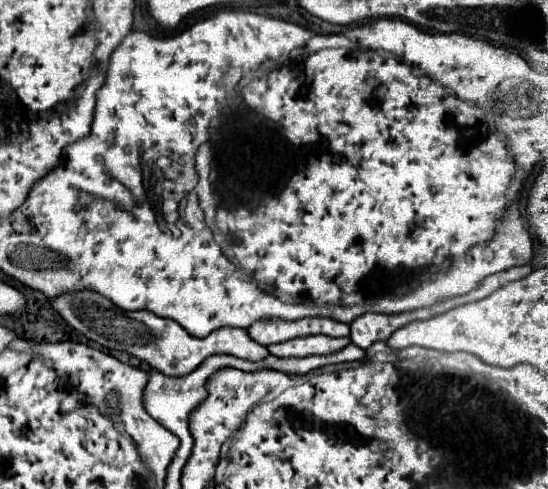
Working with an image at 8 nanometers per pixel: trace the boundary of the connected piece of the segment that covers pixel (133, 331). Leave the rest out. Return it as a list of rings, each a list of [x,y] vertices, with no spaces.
[[[72,292],[60,296],[52,300],[52,308],[88,340],[94,340],[108,350],[122,350],[134,358],[140,358],[148,362],[152,370],[158,370],[166,376],[186,376],[194,372],[206,358],[216,354],[230,354],[250,362],[264,360],[270,354],[264,346],[252,342],[246,330],[216,330],[208,334],[208,338],[192,338],[174,320],[154,316],[146,310],[124,312],[96,292]]]

